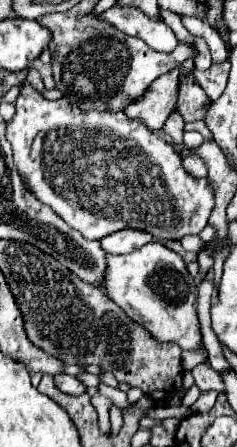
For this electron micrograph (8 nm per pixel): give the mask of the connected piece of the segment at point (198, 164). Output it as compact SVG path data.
M192 154L188 158L184 158L184 168L192 172L192 176L198 176L198 178L204 178L206 176L206 164L200 156Z

